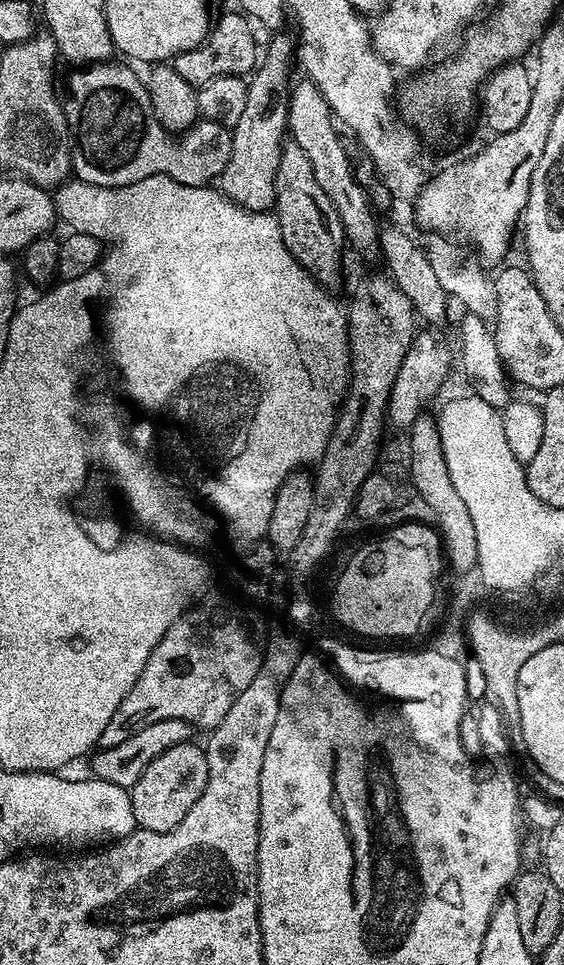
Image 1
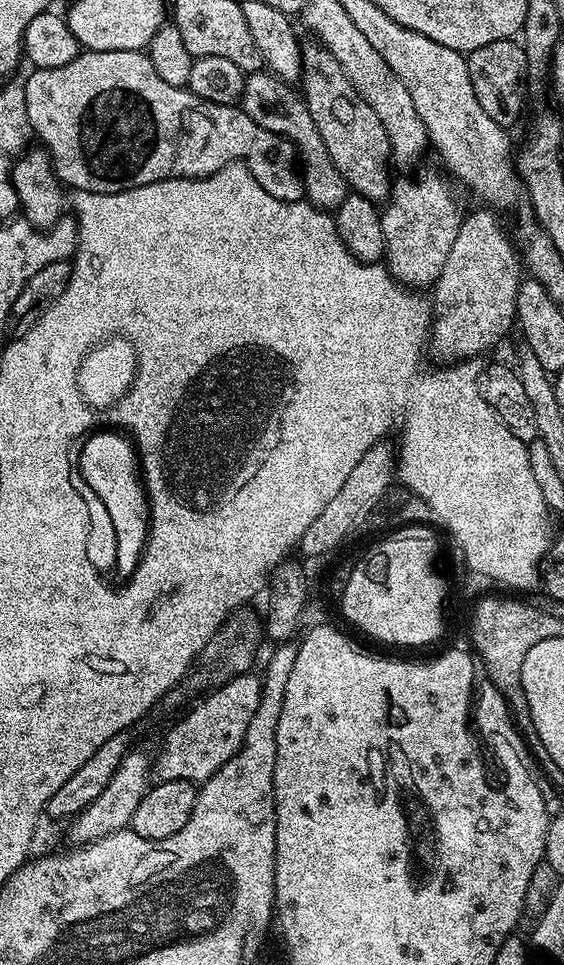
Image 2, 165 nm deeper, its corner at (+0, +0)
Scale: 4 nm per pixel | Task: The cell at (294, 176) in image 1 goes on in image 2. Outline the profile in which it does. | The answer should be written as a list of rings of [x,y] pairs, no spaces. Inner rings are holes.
[[[267,70],[253,72],[245,79],[239,103],[244,112],[250,114],[254,122],[258,122],[258,126],[286,137],[296,147],[296,155],[302,165],[307,203],[316,208],[336,210],[339,204],[343,205],[347,201],[350,195],[348,183],[342,174],[338,174],[338,166],[334,166],[334,158],[330,158],[330,153],[326,151],[326,142],[322,142],[322,134],[318,134],[318,126],[314,126],[314,118],[310,118],[308,104],[293,85]]]

